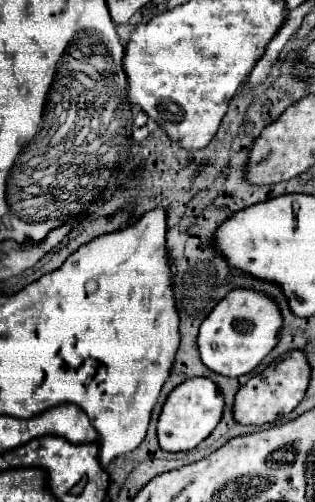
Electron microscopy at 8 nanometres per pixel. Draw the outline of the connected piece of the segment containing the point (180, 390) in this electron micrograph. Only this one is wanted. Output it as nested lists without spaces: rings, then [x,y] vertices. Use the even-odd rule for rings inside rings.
[[[207,377],[187,379],[179,387],[175,387],[175,391],[171,391],[171,395],[167,395],[165,399],[165,405],[157,421],[159,447],[163,451],[195,449],[217,427],[221,415],[223,415],[223,395],[219,393],[217,385]]]

